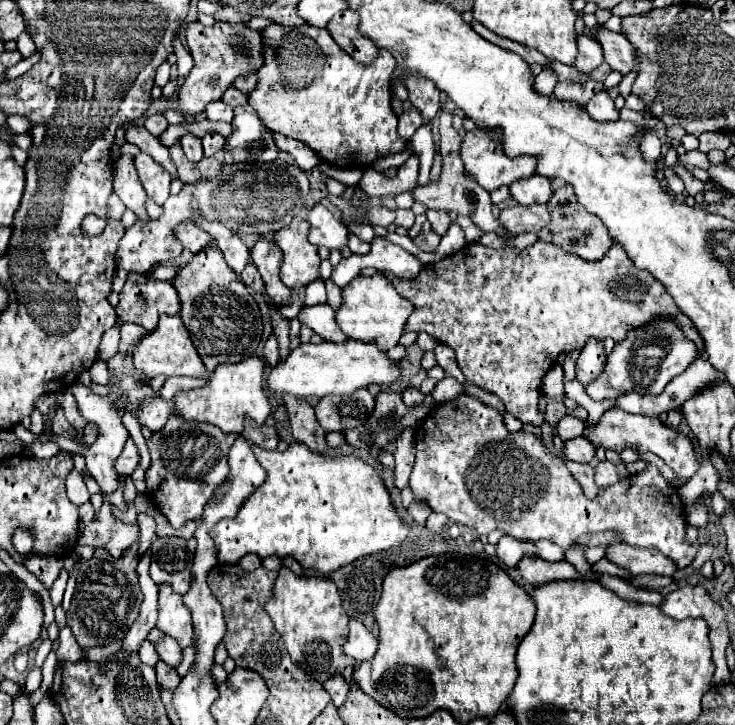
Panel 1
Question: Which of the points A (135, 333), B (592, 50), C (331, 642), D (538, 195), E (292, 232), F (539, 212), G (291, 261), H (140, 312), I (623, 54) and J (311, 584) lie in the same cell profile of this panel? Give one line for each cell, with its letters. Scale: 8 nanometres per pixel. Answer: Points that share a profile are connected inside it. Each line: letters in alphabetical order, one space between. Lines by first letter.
A
B
C J
D
E G
F
H
I

